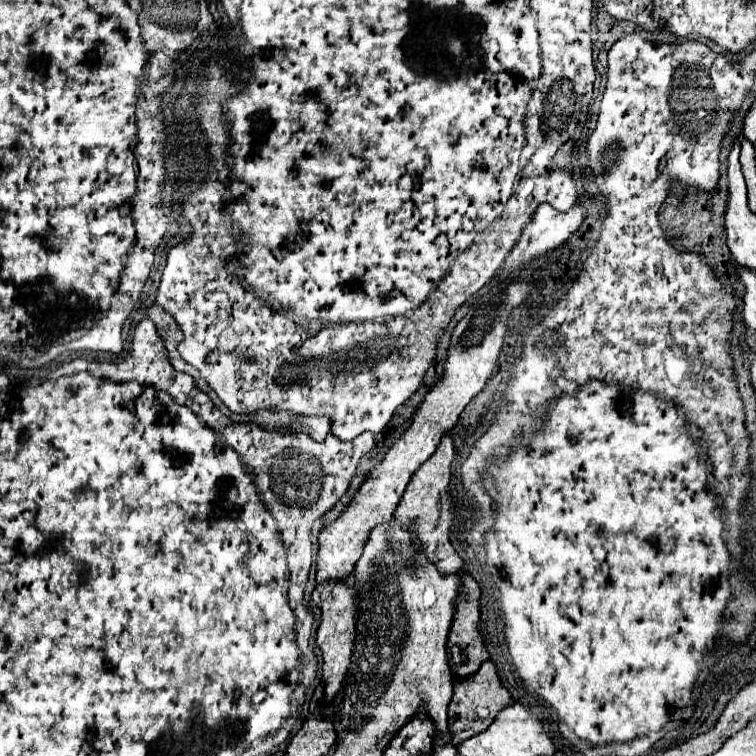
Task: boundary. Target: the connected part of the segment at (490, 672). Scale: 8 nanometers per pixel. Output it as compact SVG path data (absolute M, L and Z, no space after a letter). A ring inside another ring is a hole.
M484 661L474 677L454 679L454 695L448 705L448 727L452 733L452 745L460 745L468 737L490 727L496 713L500 713L504 707L508 707L512 703L514 703L514 697L498 679L496 665L492 661Z

